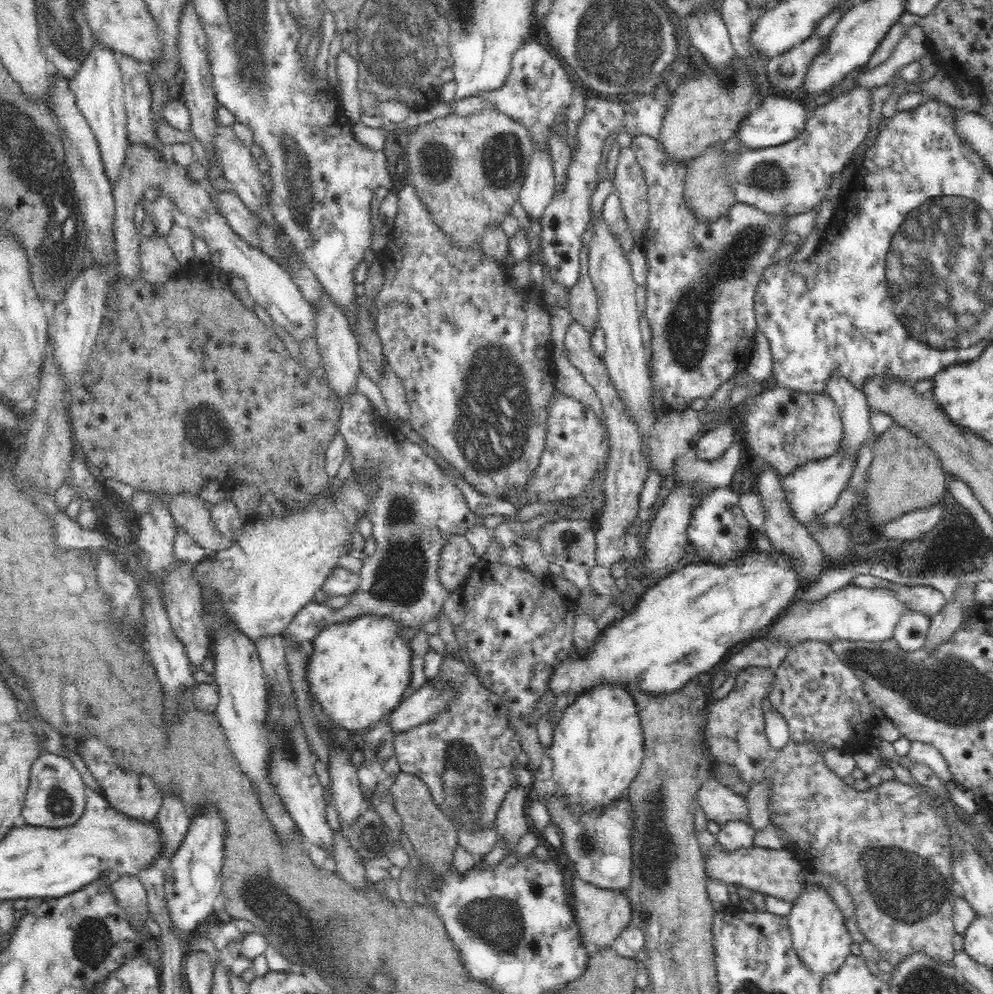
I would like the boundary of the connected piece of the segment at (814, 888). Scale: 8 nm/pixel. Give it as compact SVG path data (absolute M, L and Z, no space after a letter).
M802 880L788 918L794 948L814 974L820 977L835 972L848 958L854 940L846 927L846 917L842 915L842 911L834 898L828 894L828 890L822 888L820 884L809 884Z

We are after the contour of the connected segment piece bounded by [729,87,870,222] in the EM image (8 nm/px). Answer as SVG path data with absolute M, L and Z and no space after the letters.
M855 88L813 110L805 129L793 141L744 150L729 172L739 202L780 222L796 214L812 212L832 190L834 180L844 172L863 144L869 129L869 106L867 90Z

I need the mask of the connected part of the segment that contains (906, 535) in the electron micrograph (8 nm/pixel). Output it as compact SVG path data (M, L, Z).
M940 502L926 509L910 511L884 524L876 534L883 539L900 538L905 541L921 539L924 534L932 532L938 526L938 522L944 516L942 510L944 504Z

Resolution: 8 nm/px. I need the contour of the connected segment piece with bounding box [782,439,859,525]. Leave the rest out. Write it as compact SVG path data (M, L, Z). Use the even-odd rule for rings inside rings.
M844 439L832 456L796 469L790 476L782 479L792 511L801 524L806 525L808 520L815 515L825 515L837 505L840 494L852 482L858 461L858 448L849 448Z

